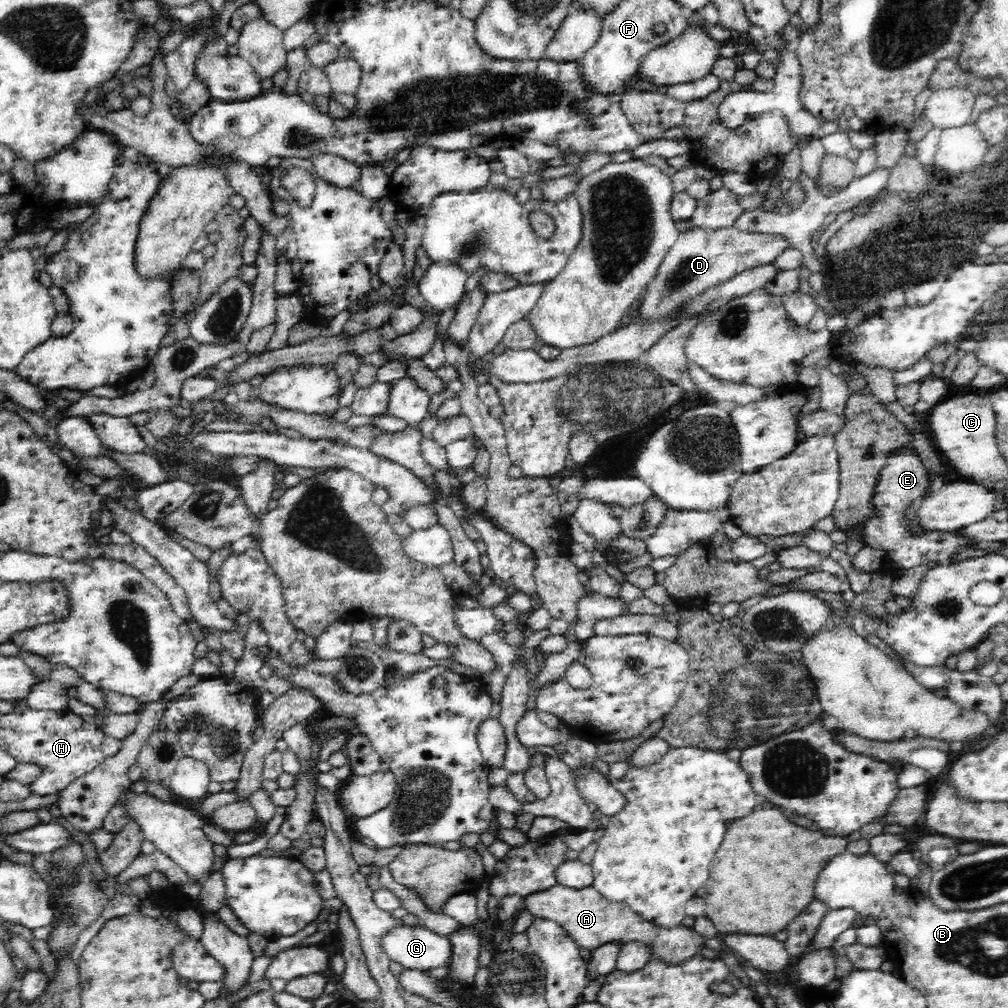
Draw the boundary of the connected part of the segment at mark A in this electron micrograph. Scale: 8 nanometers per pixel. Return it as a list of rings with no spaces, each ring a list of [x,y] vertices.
[[[556,883],[549,889],[528,894],[523,898],[522,908],[528,910],[534,918],[548,918],[568,933],[568,937],[580,947],[596,950],[599,946],[618,941],[624,944],[630,941],[642,942],[650,948],[651,957],[668,965],[682,965],[701,952],[706,938],[686,926],[660,927],[644,920],[626,903],[610,902],[592,885],[581,888],[566,887]]]

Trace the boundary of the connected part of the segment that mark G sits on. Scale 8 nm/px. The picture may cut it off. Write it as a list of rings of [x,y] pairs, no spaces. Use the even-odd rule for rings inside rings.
[[[422,924],[390,928],[378,946],[390,961],[421,971],[446,966],[451,954],[450,939]]]

